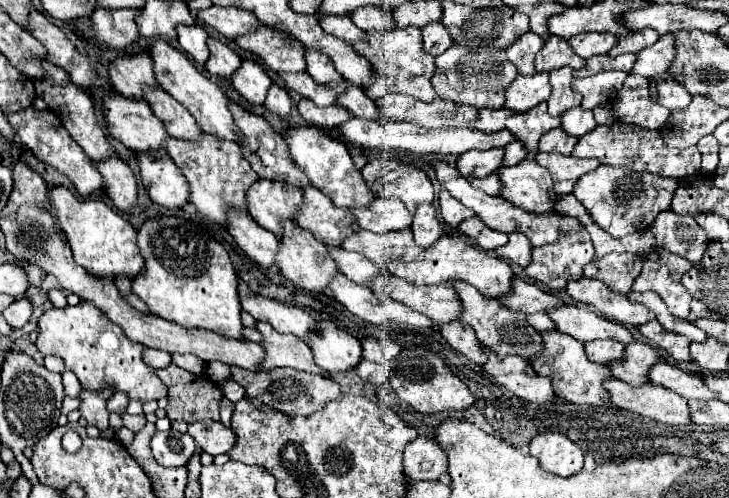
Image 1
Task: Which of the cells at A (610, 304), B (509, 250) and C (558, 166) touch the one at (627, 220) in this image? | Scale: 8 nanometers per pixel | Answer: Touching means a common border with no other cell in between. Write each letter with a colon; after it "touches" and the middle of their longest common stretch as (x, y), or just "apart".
A: apart
B: apart
C: touches (581, 176)

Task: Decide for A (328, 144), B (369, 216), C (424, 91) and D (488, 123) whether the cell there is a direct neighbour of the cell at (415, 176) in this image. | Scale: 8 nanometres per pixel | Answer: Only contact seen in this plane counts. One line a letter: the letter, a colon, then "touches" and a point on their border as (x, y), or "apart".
A: touches (366, 184)
B: touches (397, 198)
C: apart
D: apart

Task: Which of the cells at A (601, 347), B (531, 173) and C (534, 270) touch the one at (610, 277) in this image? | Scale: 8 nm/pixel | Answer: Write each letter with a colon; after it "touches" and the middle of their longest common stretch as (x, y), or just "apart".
A: apart
B: apart
C: touches (585, 265)

